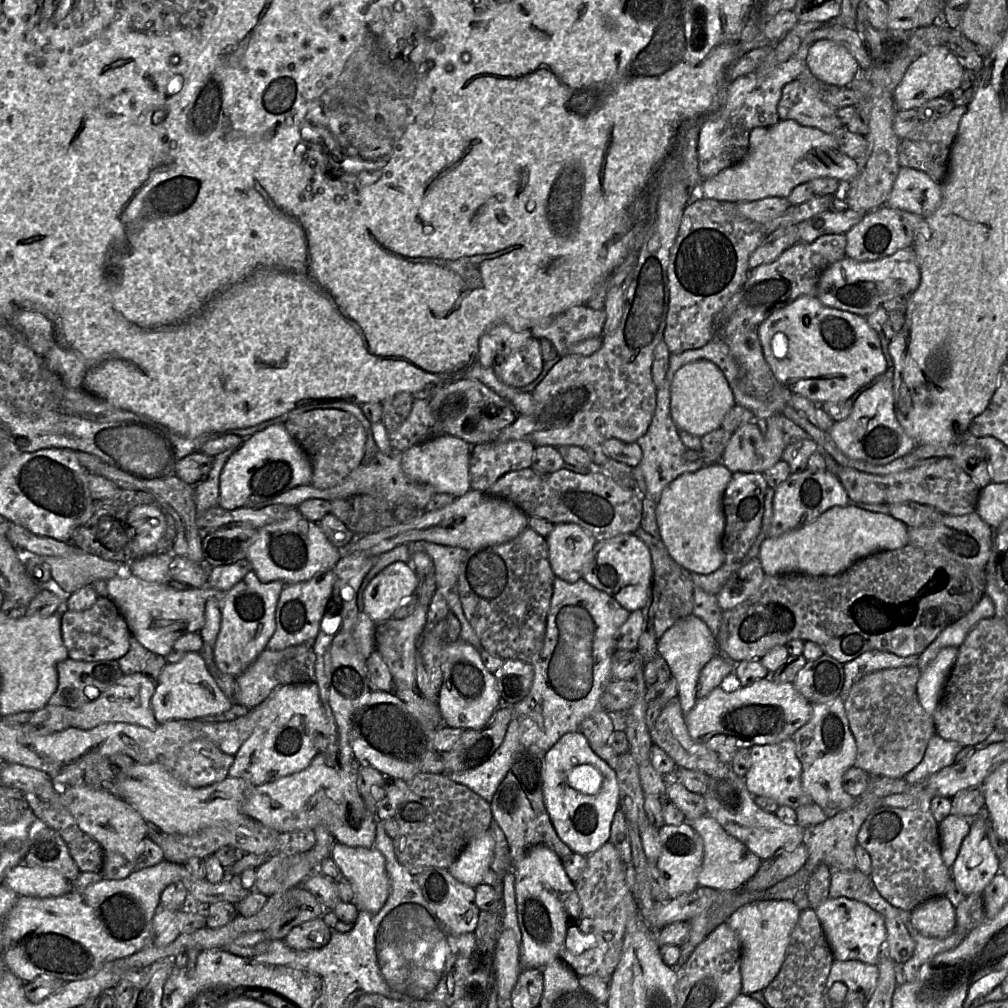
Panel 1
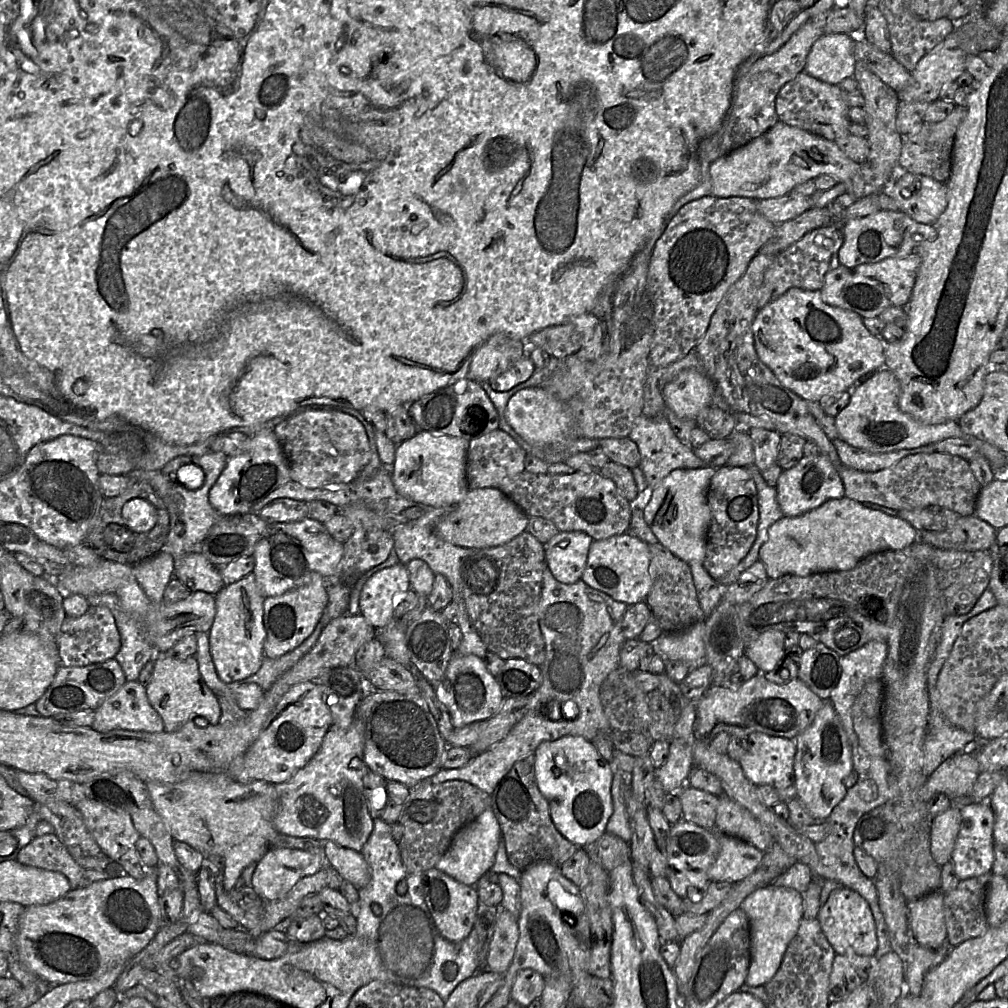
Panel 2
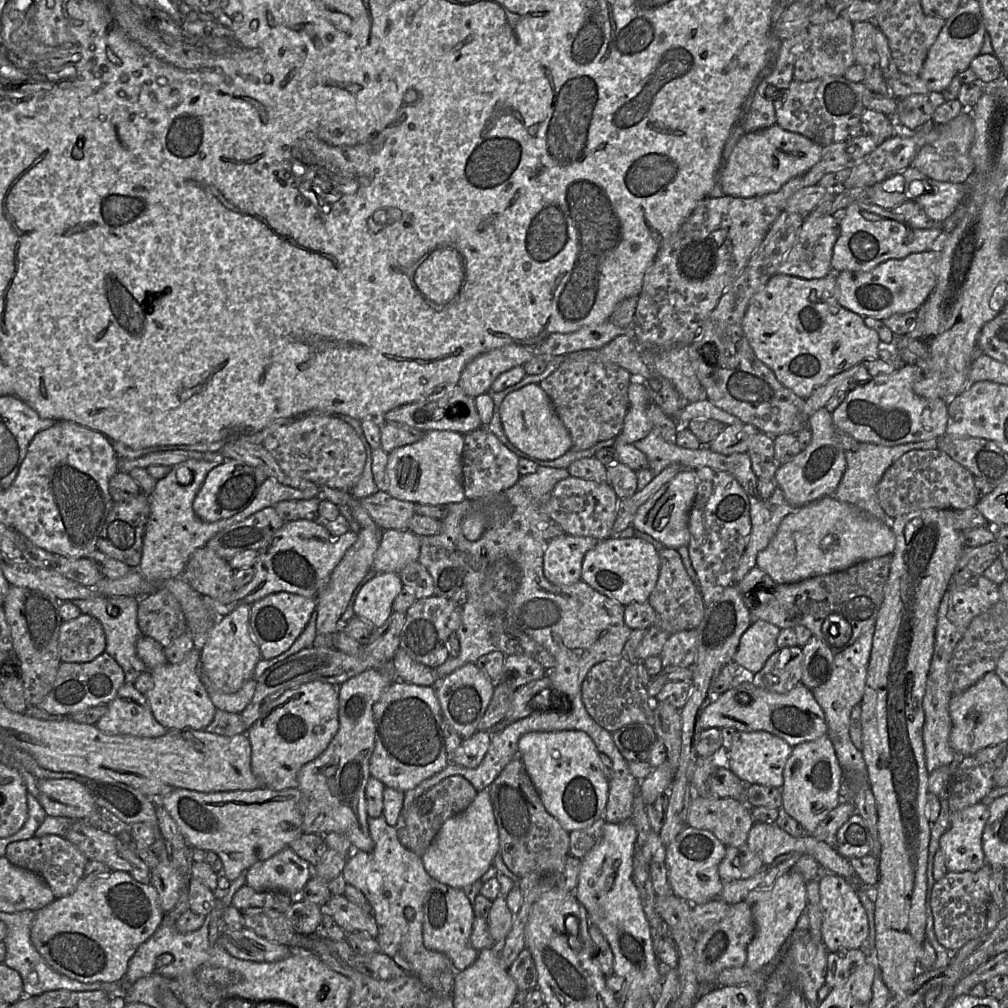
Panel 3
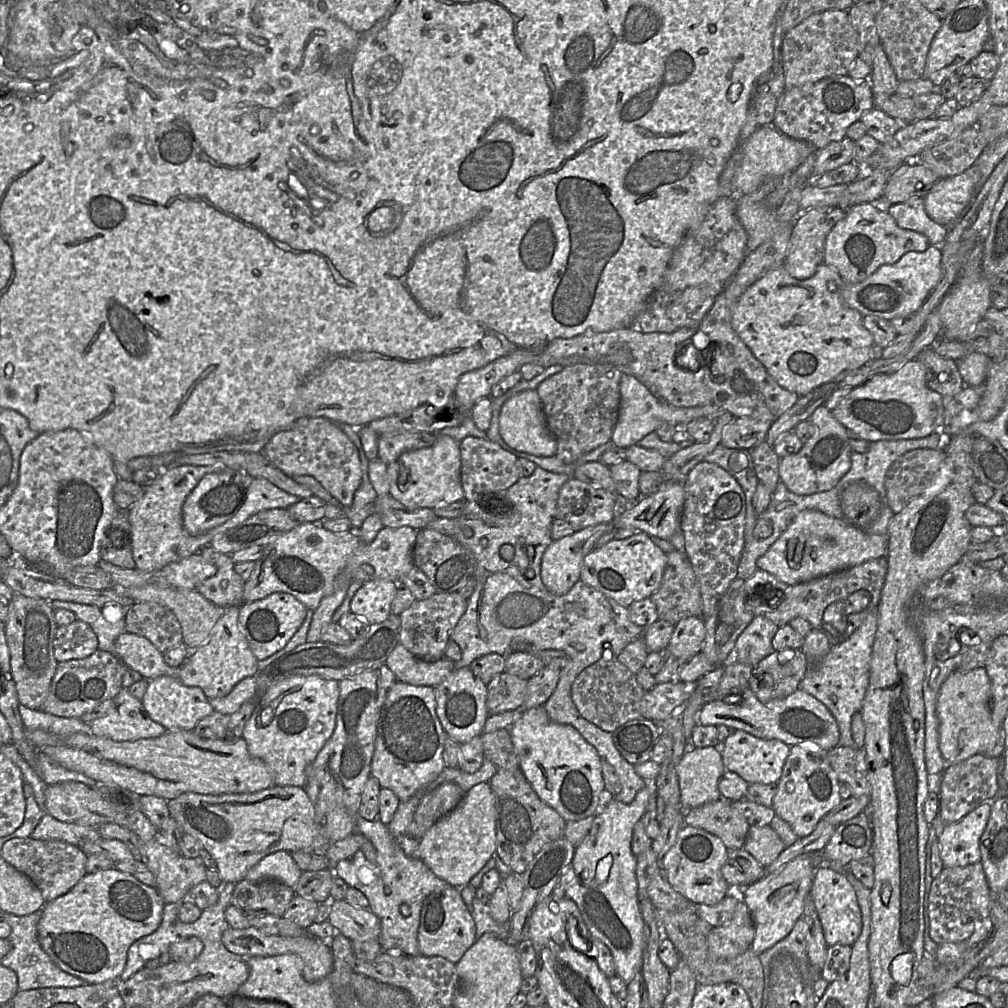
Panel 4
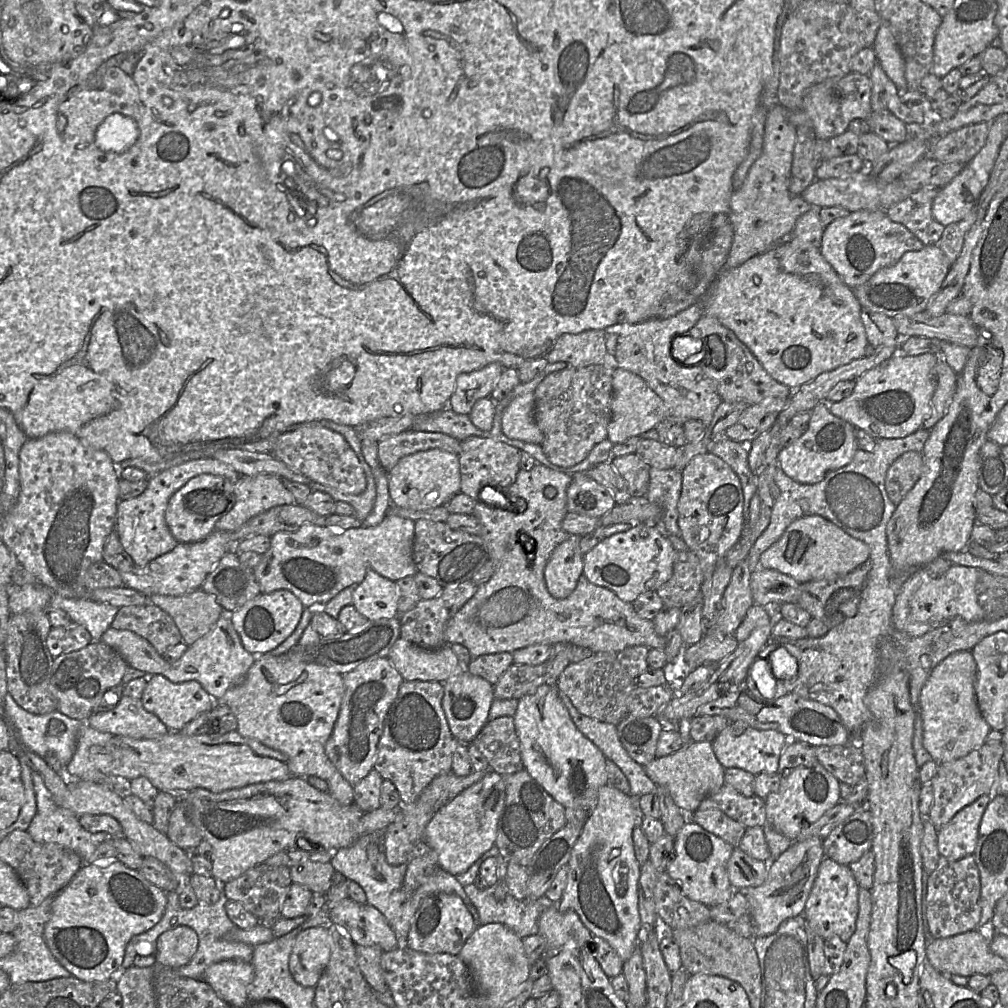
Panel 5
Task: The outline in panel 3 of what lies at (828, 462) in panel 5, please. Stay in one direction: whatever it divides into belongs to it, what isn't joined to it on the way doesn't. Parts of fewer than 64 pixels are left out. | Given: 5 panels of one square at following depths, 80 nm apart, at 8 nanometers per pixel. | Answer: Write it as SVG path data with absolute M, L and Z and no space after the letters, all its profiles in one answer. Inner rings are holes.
M825 407L818 409L809 418L809 430L811 431L810 444L791 461L781 464L775 474L785 499L790 504L800 507L832 495L846 469L845 450L835 438L832 415Z

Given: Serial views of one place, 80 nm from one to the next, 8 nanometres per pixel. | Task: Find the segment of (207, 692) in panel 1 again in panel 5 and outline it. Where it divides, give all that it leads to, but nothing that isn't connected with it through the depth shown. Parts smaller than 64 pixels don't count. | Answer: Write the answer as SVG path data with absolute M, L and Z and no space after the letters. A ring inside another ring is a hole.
M149 675L141 696L146 711L154 714L170 731L180 731L202 713L209 712L215 702L197 681L173 683L162 675Z

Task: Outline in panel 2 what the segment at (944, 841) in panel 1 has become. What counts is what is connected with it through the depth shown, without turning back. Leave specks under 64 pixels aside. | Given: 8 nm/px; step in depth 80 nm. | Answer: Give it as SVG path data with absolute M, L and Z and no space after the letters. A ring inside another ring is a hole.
M951 806L931 820L930 849L940 867L951 861L960 826L961 814L957 806Z

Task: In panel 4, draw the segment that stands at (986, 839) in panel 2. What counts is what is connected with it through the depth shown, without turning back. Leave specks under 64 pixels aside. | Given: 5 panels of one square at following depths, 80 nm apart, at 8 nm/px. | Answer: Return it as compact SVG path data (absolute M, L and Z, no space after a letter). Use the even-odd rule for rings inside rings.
M984 802L962 819L944 825L938 841L944 867L965 867L980 862L980 837L986 827L991 805Z

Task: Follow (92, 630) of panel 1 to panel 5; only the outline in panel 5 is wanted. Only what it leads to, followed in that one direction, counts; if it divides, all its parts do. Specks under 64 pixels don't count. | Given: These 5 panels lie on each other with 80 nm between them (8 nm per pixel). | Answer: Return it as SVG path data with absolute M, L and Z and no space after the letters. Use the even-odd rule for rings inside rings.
M72 621L65 626L52 627L46 639L49 652L54 658L80 650L91 642L92 637L89 631Z

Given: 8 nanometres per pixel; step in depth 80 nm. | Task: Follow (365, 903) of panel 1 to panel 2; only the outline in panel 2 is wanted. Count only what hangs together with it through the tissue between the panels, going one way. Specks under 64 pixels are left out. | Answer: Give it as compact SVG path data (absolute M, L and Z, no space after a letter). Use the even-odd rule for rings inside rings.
M333 841L324 842L327 865L335 869L343 880L352 883L358 890L371 880L371 871L360 852L345 848Z

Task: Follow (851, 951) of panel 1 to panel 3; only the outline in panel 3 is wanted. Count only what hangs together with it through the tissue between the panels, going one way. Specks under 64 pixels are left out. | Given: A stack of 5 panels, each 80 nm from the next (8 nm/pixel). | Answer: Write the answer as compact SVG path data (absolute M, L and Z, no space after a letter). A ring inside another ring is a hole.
M823 872L818 881L823 915L822 942L825 947L829 952L861 949L869 935L869 924L855 889L845 878L830 872Z

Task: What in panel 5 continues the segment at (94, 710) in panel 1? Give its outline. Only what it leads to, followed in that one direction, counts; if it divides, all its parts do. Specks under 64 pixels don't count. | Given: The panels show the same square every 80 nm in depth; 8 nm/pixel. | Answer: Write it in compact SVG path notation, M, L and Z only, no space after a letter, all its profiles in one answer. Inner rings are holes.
M123 694L113 709L93 714L86 722L100 732L138 740L156 739L170 732L158 717L145 710L140 699Z

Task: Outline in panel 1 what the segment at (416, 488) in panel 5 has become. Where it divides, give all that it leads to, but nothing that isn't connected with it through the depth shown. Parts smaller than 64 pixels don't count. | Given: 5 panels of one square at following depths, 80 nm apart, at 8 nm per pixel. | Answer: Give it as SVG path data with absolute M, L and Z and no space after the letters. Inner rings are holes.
M441 434L400 453L401 466L414 482L429 485L434 493L446 493L459 498L470 488L469 465L472 445L449 434Z

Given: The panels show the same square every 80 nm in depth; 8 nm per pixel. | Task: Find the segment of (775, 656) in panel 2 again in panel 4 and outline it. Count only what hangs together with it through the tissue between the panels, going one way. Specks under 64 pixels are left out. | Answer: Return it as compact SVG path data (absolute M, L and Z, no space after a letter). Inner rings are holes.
M754 615L752 621L737 638L733 658L730 660L736 660L752 668L757 666L774 651L772 639L778 628L763 615Z

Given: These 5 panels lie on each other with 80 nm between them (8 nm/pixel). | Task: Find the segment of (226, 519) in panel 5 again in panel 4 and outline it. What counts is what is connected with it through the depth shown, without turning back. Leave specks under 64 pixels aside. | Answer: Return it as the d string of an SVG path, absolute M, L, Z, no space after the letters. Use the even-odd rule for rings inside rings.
M253 478L247 492L246 500L238 512L222 525L222 532L238 526L251 516L264 511L278 508L288 509L302 499L292 495L265 478Z

